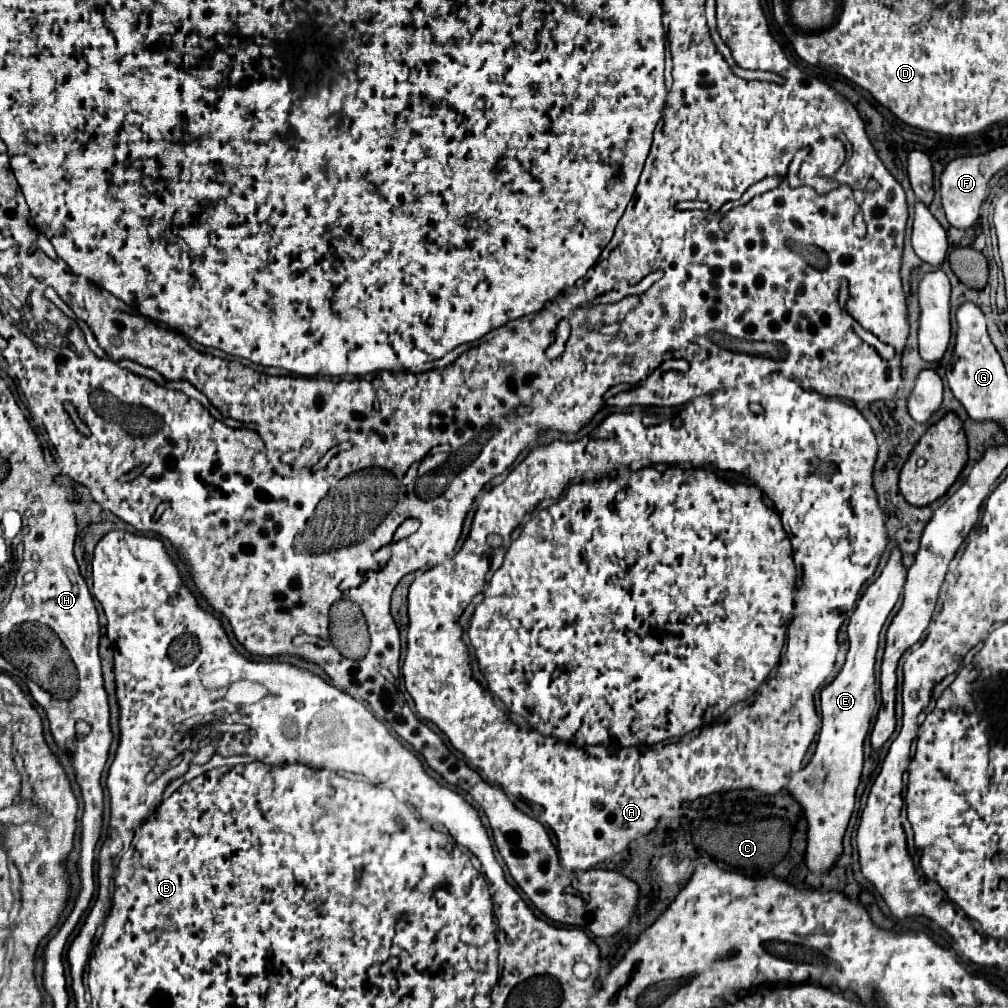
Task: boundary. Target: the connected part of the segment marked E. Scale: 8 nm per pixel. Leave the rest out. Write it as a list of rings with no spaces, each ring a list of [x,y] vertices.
[[[892,549],[892,555],[880,575],[868,583],[864,595],[860,597],[856,611],[848,623],[850,651],[842,671],[836,679],[822,689],[822,729],[816,745],[816,753],[810,763],[798,771],[790,783],[788,791],[800,805],[806,817],[806,851],[804,863],[810,873],[828,873],[842,853],[842,839],[848,821],[854,811],[854,795],[860,783],[864,751],[862,743],[870,727],[870,717],[876,705],[876,679],[874,679],[874,657],[878,649],[880,629],[896,605],[906,581],[906,569],[902,567],[900,549]]]

